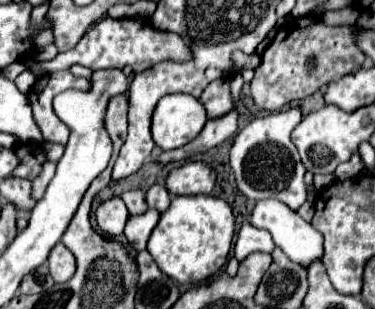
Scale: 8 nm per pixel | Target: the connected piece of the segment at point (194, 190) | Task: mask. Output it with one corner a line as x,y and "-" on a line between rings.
192,161
186,163
178,169
172,169
168,179
166,179
166,187
170,191
170,195
208,195
214,191
216,185
216,173
212,167
208,167
202,161

